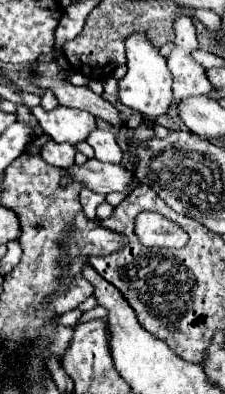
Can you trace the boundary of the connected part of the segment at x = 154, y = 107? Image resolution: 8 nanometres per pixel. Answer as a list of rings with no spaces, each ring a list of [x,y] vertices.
[[[133,32],[129,34],[129,38],[125,40],[125,48],[127,48],[127,68],[129,72],[125,74],[123,80],[119,80],[119,100],[141,112],[145,120],[155,120],[159,114],[165,114],[171,106],[171,100],[173,100],[173,76],[169,74],[169,68],[167,68],[167,60],[159,54],[159,48],[149,40],[149,36],[145,32]]]

